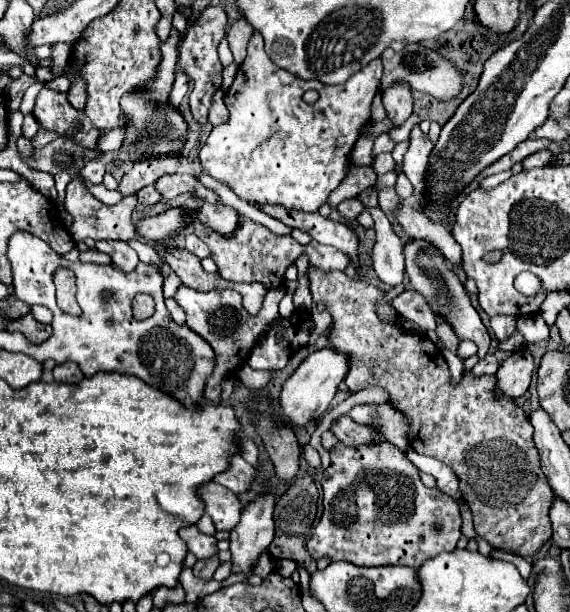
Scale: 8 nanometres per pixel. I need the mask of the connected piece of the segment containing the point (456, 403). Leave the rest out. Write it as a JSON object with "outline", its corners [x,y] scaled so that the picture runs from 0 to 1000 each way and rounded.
{"outline":[[[547,440],[544,475],[551,495],[565,498],[568,508],[582,515],[582,538],[575,554],[589,574],[611,583],[611,636],[632,639],[646,629],[667,629],[684,639],[684,658],[719,685],[716,717],[723,734],[782,757],[804,776],[811,815],[821,822],[828,835],[832,864],[839,877],[856,884],[867,897],[884,897],[912,910],[930,910],[940,900],[947,900],[951,891],[958,891],[968,877],[961,835],[972,806],[961,792],[961,783],[947,770],[944,737],[933,721],[937,701],[926,691],[926,681],[916,672],[916,665],[909,665],[902,652],[884,649],[870,639],[870,613],[849,613],[835,619],[814,609],[811,623],[800,632],[793,632],[786,596],[772,570],[747,547],[709,538],[698,528],[698,511],[691,515],[688,528],[667,521],[660,495],[677,479],[660,466],[646,466],[632,456],[614,456],[600,443]]]}

